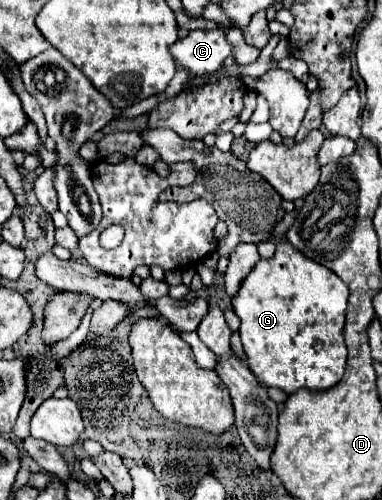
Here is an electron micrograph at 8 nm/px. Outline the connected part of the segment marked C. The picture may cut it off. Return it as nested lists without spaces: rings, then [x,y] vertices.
[[[222,27],[194,29],[184,39],[178,39],[170,53],[180,67],[186,67],[194,77],[202,77],[222,67],[224,59],[232,53],[232,45]]]

